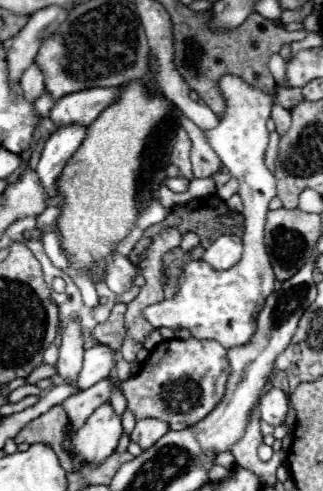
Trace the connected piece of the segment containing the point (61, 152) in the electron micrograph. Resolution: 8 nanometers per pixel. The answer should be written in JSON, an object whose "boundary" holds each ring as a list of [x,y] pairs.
{"boundary":[[[60,128],[46,140],[36,164],[36,174],[48,196],[56,196],[56,178],[84,140],[84,134],[86,128]]]}

